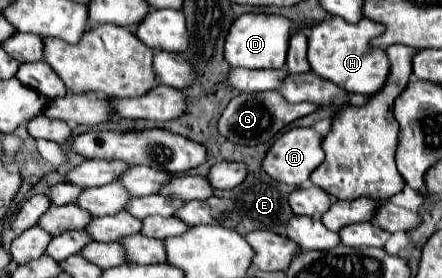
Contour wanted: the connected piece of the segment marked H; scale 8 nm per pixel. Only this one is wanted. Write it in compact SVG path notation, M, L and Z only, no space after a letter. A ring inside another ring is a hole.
M334 17L328 23L316 23L308 35L308 61L312 71L348 93L378 93L390 75L390 59L382 47L372 47L370 41L380 37L384 29L386 27L382 23L374 23L370 19L362 19L356 25L346 23L340 17Z

